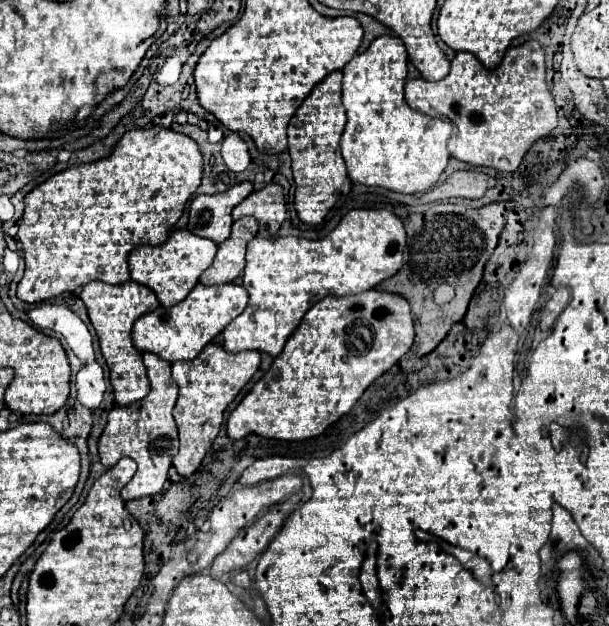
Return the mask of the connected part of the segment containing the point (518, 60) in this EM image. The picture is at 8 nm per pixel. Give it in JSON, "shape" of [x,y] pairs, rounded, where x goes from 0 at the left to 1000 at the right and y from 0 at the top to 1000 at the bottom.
{"shape":[[[865,65],[852,75],[833,78],[826,97],[813,110],[796,110],[777,85],[757,81],[741,97],[741,113],[731,126],[711,133],[698,126],[675,126],[665,133],[665,161],[675,174],[691,177],[704,187],[734,190],[744,196],[744,211],[736,227],[736,240],[747,254],[770,264],[810,267],[816,273],[842,276],[856,264],[869,235],[885,222],[901,216],[915,203],[915,174],[908,155],[895,133],[895,85],[882,65]]]}

